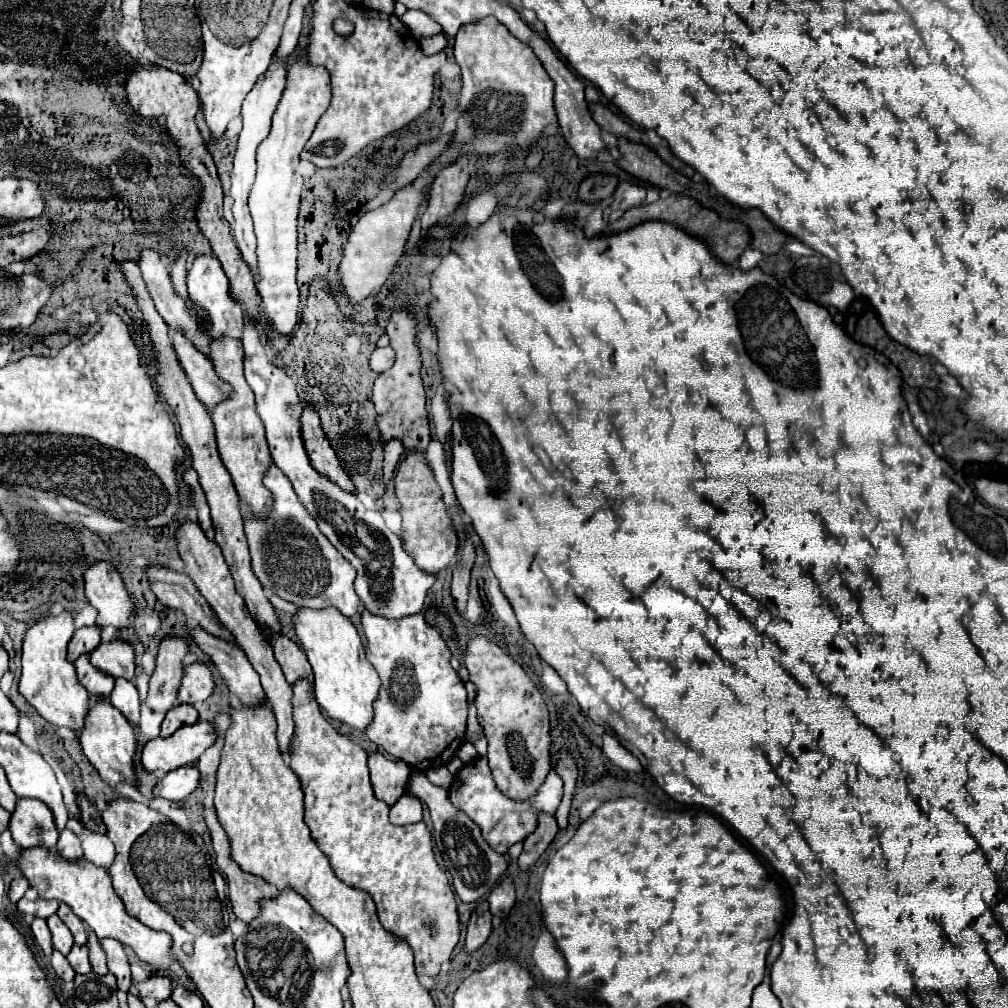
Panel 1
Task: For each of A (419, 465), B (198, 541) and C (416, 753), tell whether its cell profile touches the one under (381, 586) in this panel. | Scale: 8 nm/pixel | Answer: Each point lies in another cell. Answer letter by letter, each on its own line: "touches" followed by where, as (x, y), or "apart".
A: touches (421, 569)
B: apart
C: touches (388, 618)

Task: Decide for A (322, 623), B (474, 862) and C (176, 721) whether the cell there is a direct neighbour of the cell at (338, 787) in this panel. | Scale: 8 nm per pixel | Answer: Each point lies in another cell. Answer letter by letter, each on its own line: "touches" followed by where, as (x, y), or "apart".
A: touches (319, 705)
B: touches (449, 879)
C: apart

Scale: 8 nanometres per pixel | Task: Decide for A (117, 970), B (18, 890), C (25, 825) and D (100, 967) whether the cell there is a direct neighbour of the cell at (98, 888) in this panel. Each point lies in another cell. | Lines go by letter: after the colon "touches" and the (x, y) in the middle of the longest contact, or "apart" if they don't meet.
A: touches (115, 940)
B: touches (24, 877)
C: touches (36, 846)
D: touches (93, 932)

